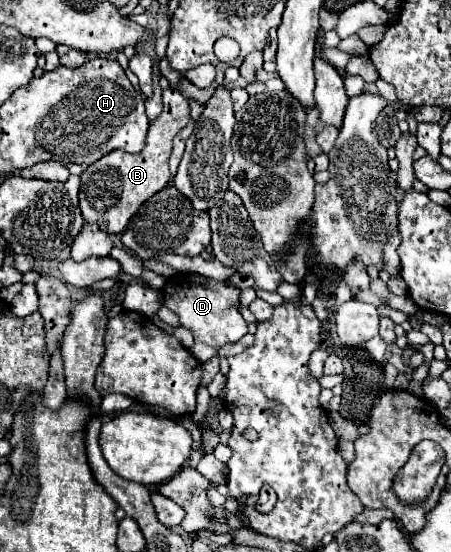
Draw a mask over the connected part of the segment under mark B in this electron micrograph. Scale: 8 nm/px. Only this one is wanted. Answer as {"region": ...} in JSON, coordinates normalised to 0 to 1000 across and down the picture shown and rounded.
{"region":[[[361,161],[361,201],[344,219],[330,226],[330,245],[326,245],[326,263],[313,277],[282,277],[268,270],[255,270],[255,277],[237,277],[237,284],[224,284],[206,299],[197,299],[180,313],[180,346],[175,346],[175,368],[180,368],[180,386],[184,397],[197,404],[215,404],[233,422],[259,426],[268,422],[286,397],[299,389],[299,382],[344,350],[353,350],[361,339],[375,332],[375,281],[384,270],[384,248],[419,223],[419,187],[401,168],[388,168],[379,161]]]}

